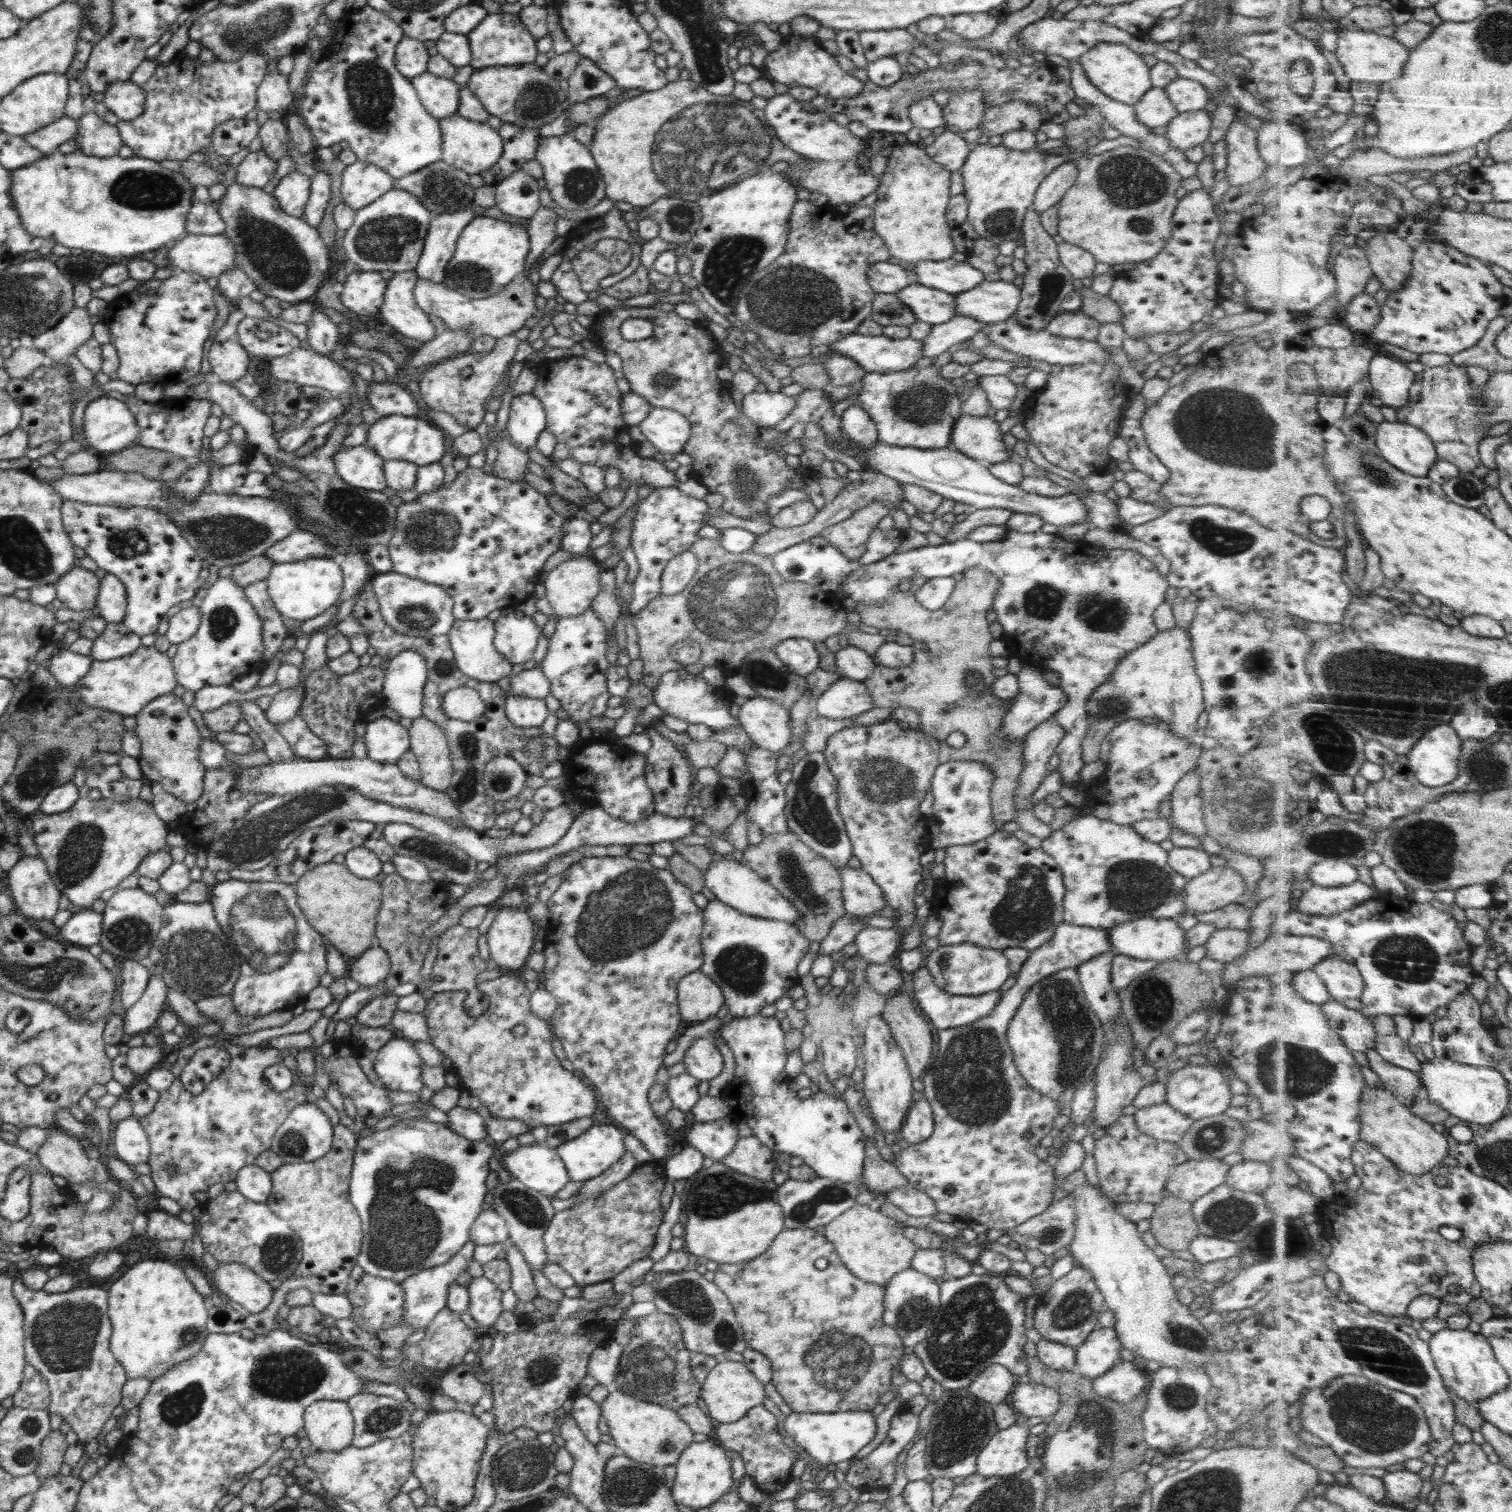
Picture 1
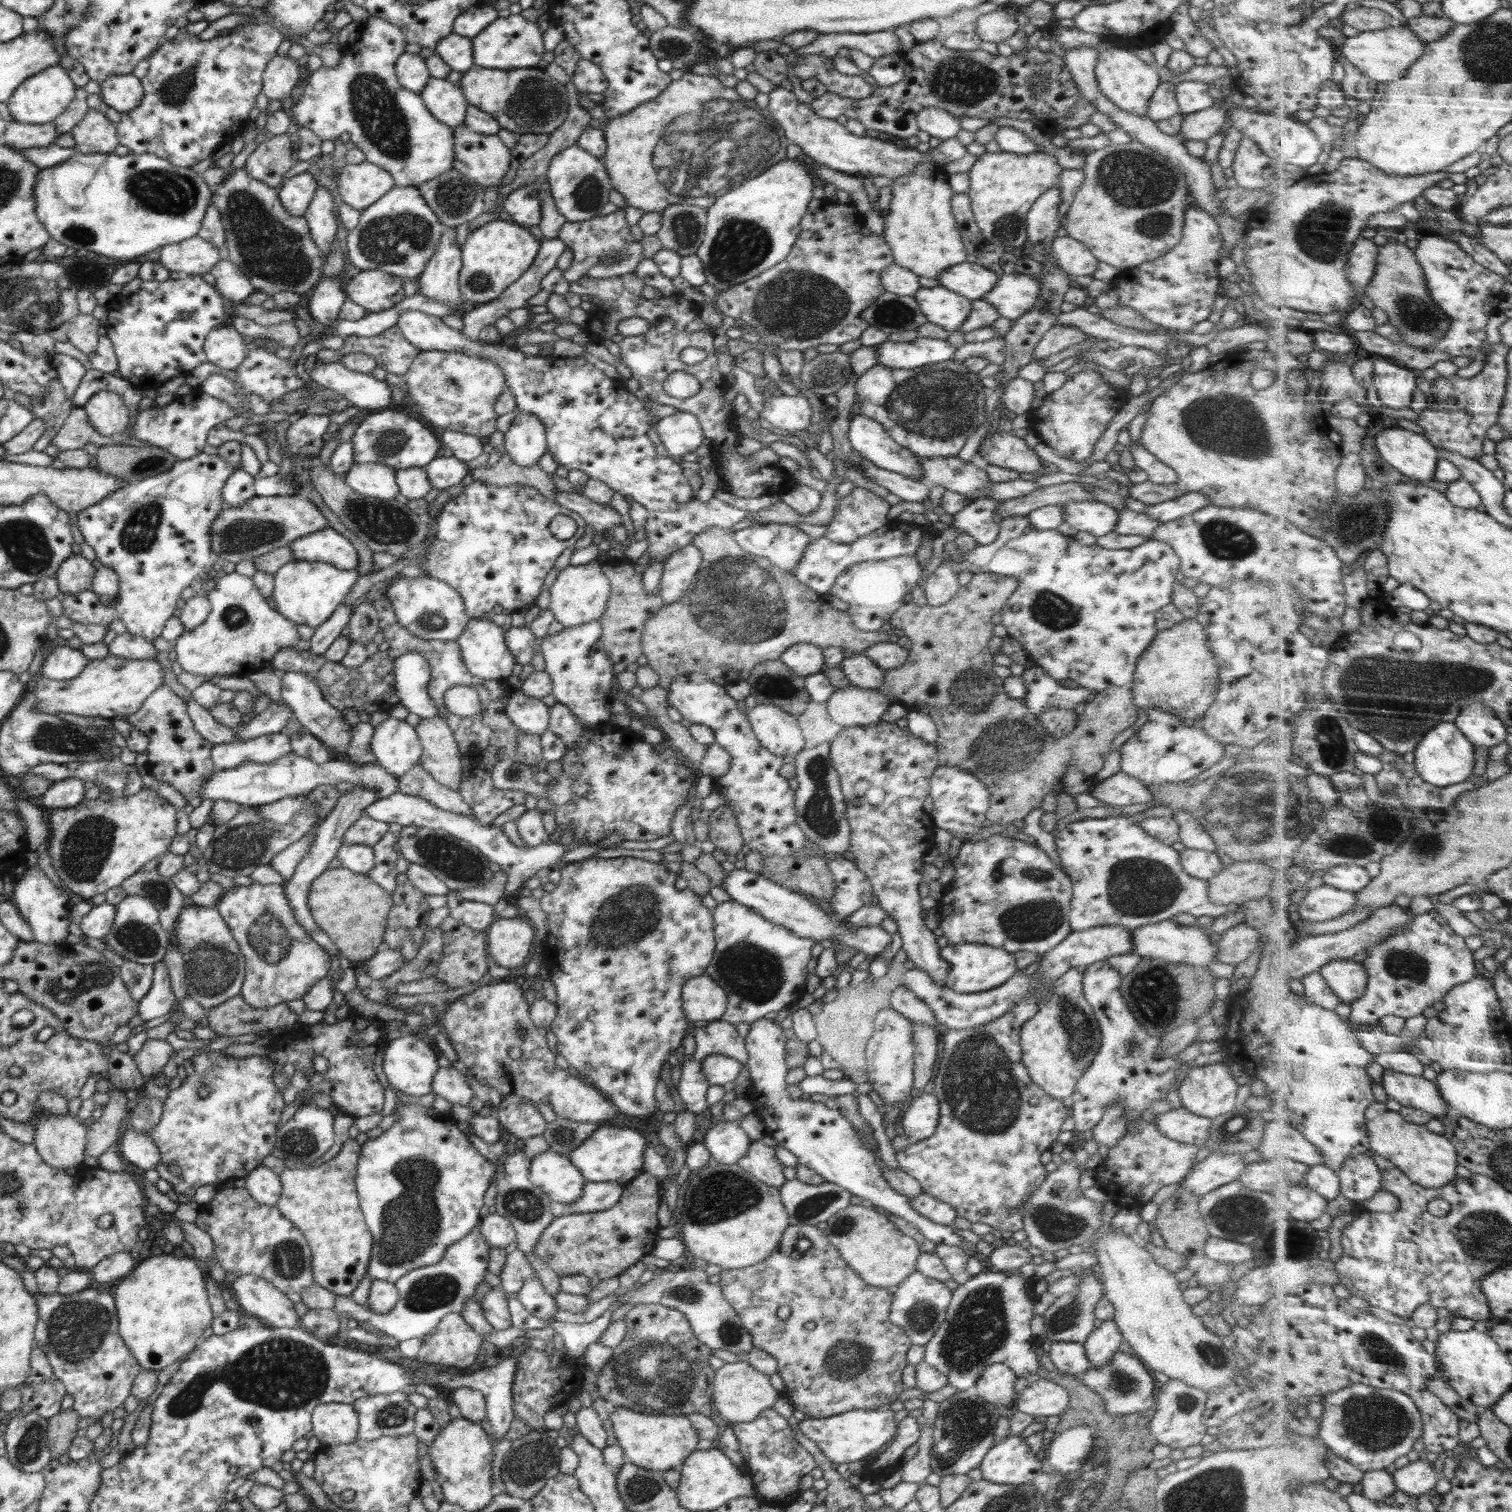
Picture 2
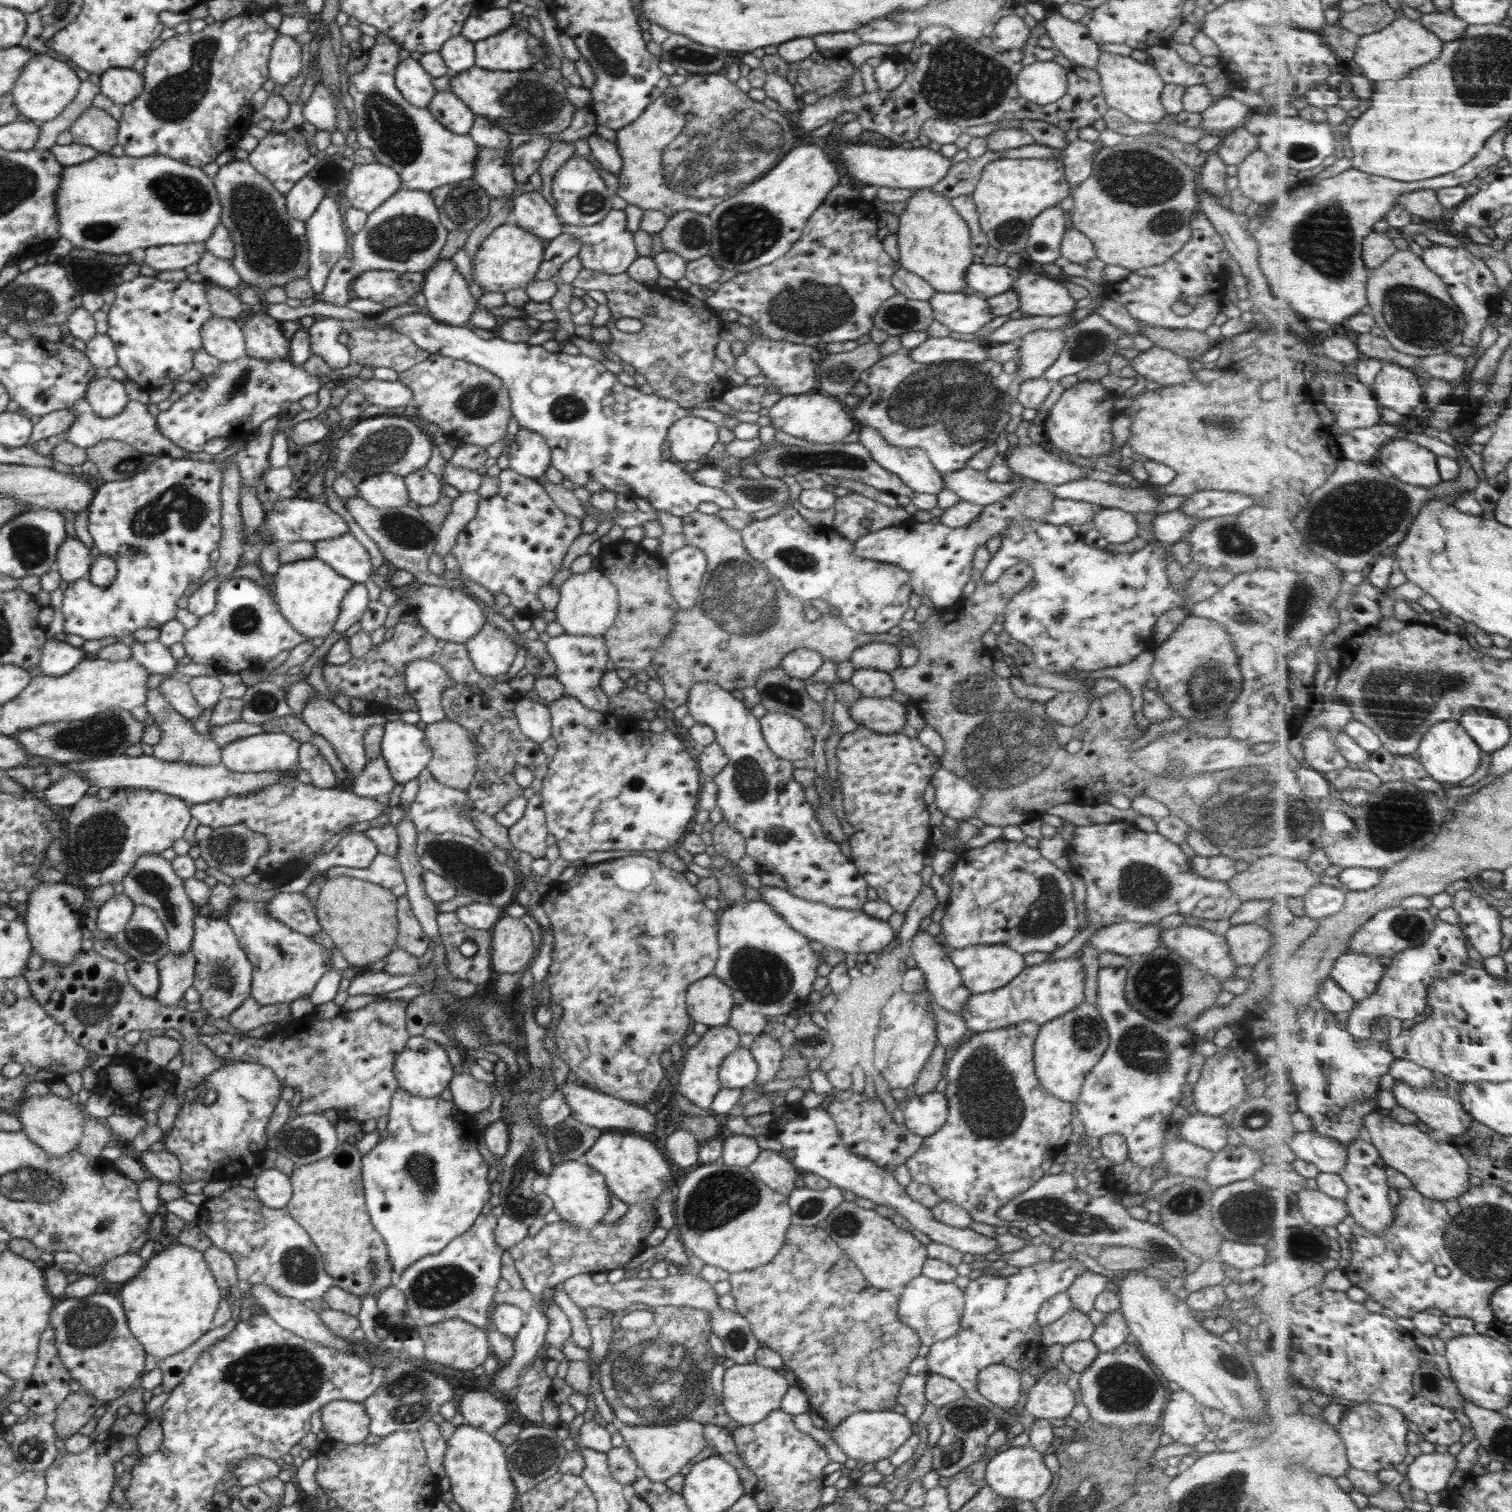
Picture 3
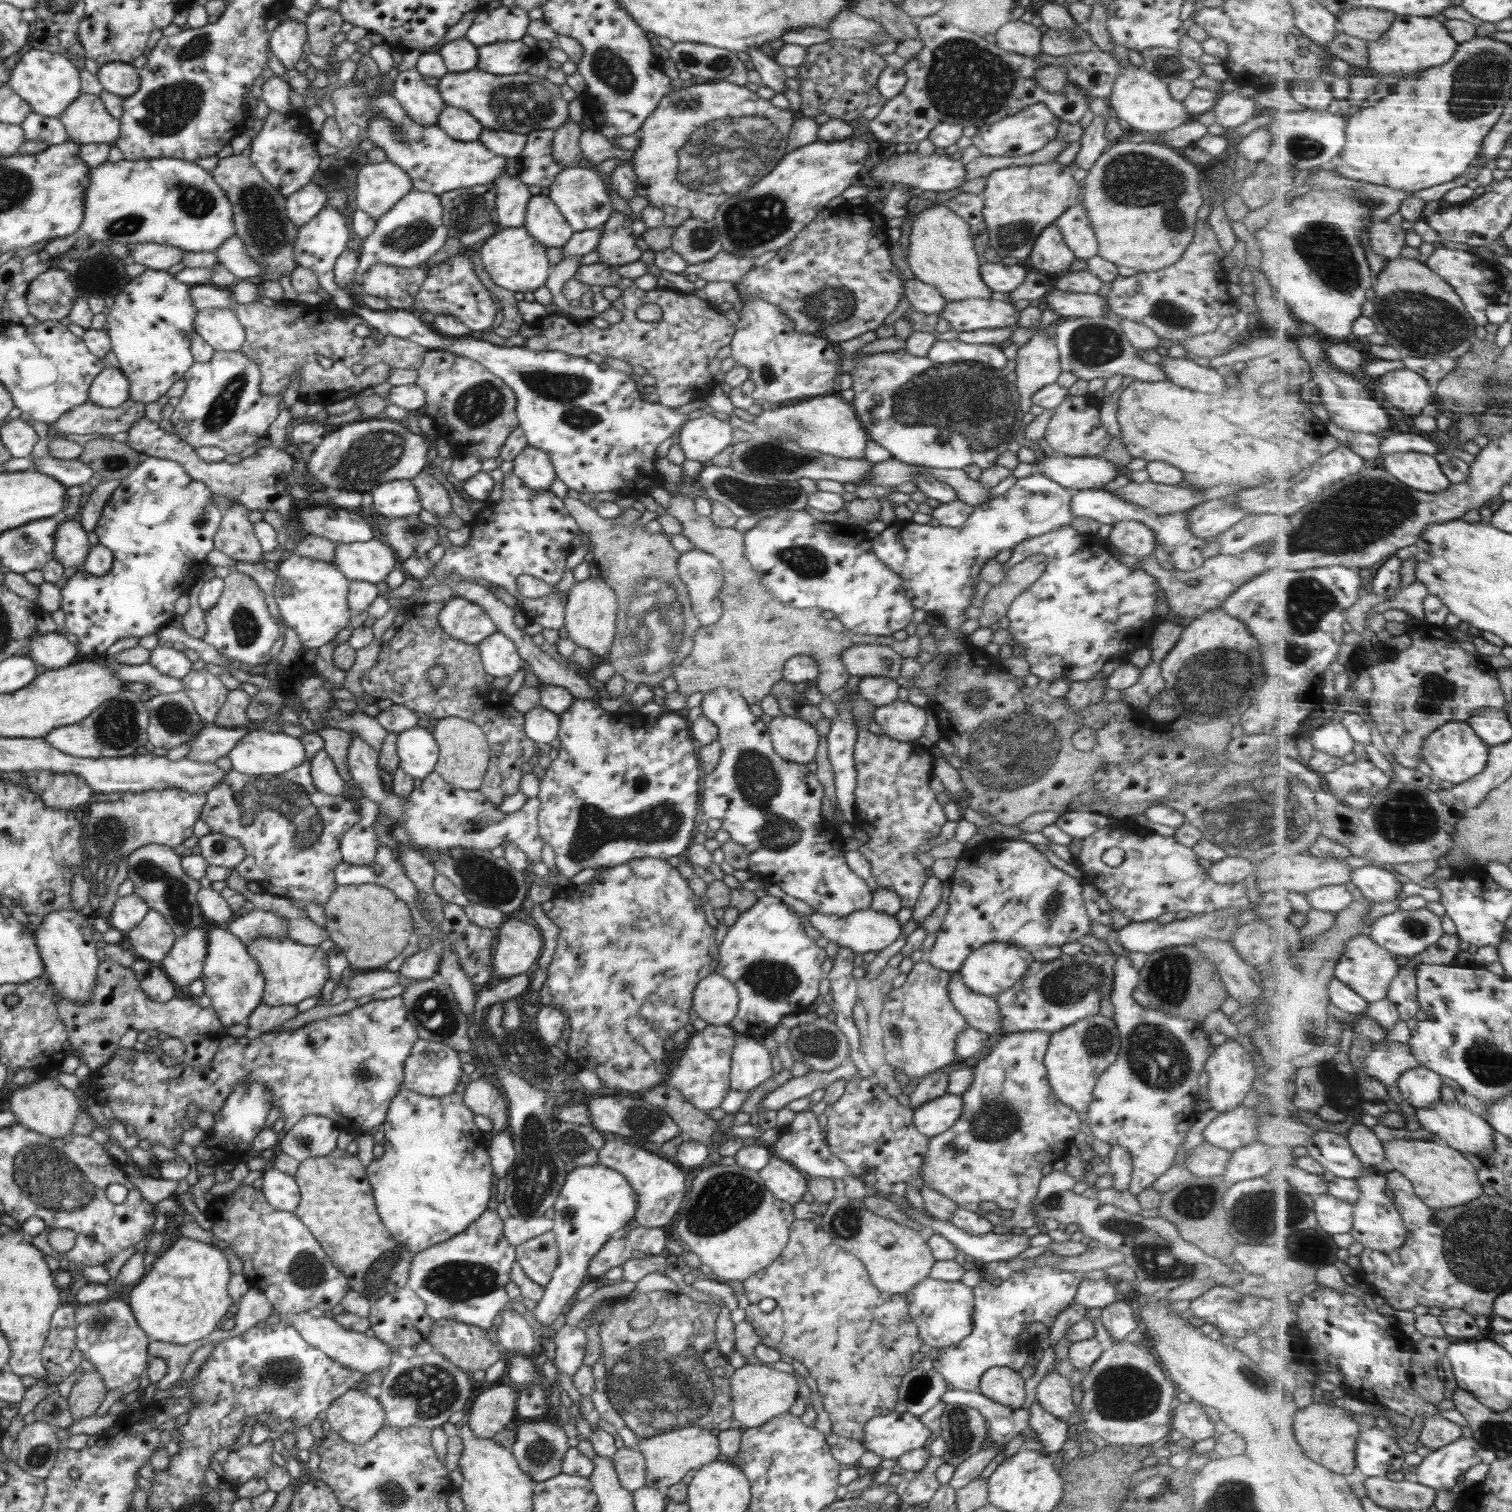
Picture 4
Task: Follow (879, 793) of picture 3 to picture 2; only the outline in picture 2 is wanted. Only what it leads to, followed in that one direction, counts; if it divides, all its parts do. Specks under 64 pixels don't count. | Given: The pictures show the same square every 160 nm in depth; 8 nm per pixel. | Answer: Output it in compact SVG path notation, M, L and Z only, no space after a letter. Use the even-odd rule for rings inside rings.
M880 722L866 726L843 727L831 743L830 763L836 769L845 798L845 815L849 822L851 835L849 851L855 856L855 865L864 873L871 884L875 903L882 907L897 924L897 934L902 939L902 949L916 968L921 968L940 986L945 986L950 965L940 958L936 935L924 921L924 908L919 892L920 882L925 876L923 857L933 848L935 824L932 817L924 811L924 799L929 795L933 772L940 765L935 746L926 744L911 734L907 728L900 728L896 723ZM869 788L882 788L886 798L879 806L873 806L866 799Z

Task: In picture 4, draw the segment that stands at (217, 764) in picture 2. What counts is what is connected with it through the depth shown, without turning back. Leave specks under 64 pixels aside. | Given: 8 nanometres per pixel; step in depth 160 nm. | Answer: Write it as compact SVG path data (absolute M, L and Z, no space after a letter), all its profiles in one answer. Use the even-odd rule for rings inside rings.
M256 728L249 730L227 757L231 760L231 770L247 775L280 775L300 766L306 760L305 747L300 738Z

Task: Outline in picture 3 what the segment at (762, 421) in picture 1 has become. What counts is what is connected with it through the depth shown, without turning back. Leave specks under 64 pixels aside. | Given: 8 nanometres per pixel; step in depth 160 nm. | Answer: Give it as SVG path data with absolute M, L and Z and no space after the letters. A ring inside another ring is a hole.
M822 392L783 396L777 404L770 408L767 415L770 417L771 426L776 430L782 430L790 436L802 438L805 441L817 442L818 444L846 443L846 436L857 430L859 426L850 415L850 410L844 402L840 402Z

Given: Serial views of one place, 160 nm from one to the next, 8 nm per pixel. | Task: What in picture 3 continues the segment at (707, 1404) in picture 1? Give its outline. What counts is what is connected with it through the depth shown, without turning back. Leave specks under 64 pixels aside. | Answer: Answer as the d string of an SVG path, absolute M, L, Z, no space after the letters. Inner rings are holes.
M734 1364L725 1370L723 1376L723 1406L725 1412L739 1426L756 1424L770 1412L780 1409L782 1397L789 1387L784 1375L776 1370L756 1364Z

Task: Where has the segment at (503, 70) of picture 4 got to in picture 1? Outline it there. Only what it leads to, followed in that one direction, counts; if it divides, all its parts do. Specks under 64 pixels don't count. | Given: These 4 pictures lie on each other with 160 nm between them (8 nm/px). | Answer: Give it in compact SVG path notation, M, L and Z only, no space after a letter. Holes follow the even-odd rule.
M500 11L499 13L488 13L472 32L467 34L470 50L470 65L474 69L484 67L507 67L510 65L521 65L534 63L538 56L536 49L537 40L530 35L530 32L520 21L518 14L511 14Z

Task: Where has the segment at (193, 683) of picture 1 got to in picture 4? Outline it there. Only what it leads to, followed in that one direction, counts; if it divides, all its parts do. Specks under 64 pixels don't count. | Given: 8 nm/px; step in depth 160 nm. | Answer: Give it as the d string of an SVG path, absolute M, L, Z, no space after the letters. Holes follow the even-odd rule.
M236 564L229 568L232 572L224 578L222 596L210 611L205 612L208 632L202 636L202 641L216 648L220 655L253 668L270 660L270 649L281 636L280 626L270 616L264 591L256 581L250 575L238 572Z

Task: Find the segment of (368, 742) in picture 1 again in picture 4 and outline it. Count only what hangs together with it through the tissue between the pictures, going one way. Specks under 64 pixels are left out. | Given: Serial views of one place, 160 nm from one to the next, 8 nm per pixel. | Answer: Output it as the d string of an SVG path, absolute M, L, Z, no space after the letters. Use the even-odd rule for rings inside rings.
M416 725L398 734L399 767L412 778L426 778L434 771L439 747L434 734Z

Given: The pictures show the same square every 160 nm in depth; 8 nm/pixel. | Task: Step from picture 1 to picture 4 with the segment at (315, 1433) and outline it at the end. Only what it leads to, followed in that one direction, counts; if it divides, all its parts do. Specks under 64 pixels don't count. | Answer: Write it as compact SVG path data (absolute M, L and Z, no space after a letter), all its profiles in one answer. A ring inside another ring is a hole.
M347 1390L325 1413L331 1430L352 1444L366 1444L385 1421L382 1405L365 1390Z

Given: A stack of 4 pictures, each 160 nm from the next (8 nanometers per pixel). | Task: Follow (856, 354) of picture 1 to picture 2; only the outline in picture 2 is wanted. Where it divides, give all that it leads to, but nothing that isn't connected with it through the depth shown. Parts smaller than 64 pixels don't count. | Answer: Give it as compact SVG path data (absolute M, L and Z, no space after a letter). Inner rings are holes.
M916 337L908 342L890 340L877 344L877 362L888 368L918 368L925 364L950 361L958 348L947 340Z

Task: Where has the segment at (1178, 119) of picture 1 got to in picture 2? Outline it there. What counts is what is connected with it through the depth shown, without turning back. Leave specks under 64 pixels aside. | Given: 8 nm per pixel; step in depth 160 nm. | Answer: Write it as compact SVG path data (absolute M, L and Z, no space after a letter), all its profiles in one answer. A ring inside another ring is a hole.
M1216 106L1185 114L1180 133L1186 141L1208 141L1214 134L1224 131L1229 125L1227 111Z

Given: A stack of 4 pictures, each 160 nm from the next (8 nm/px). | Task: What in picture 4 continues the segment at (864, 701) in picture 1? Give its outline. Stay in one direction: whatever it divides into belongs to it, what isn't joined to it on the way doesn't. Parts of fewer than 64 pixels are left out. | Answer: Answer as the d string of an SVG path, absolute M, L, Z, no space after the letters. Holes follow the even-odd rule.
M896 699L892 704L877 706L873 721L880 725L884 734L894 740L914 743L924 736L926 711L910 701Z

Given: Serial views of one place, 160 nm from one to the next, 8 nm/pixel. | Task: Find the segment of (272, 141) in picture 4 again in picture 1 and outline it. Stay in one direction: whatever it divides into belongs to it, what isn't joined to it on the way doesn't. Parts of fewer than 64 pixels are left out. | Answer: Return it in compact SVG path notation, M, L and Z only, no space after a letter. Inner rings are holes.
M264 151L250 152L238 164L235 182L248 187L263 188L273 180L276 168L278 163L266 156Z

